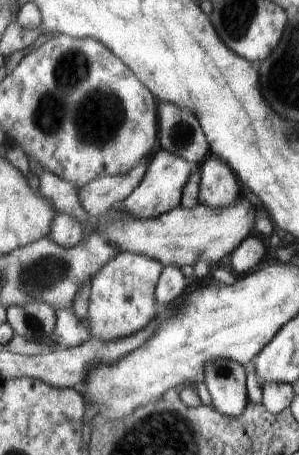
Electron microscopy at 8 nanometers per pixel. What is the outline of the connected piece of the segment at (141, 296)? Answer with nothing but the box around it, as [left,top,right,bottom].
[87,252,164,341]

